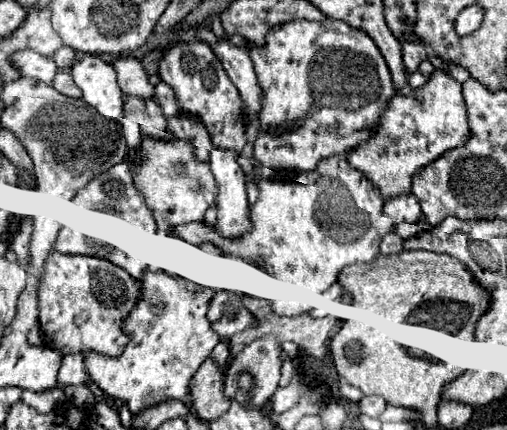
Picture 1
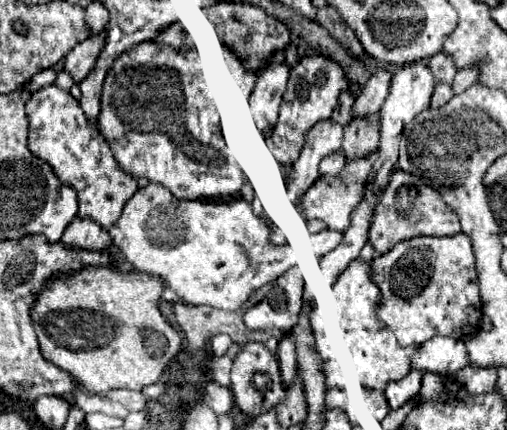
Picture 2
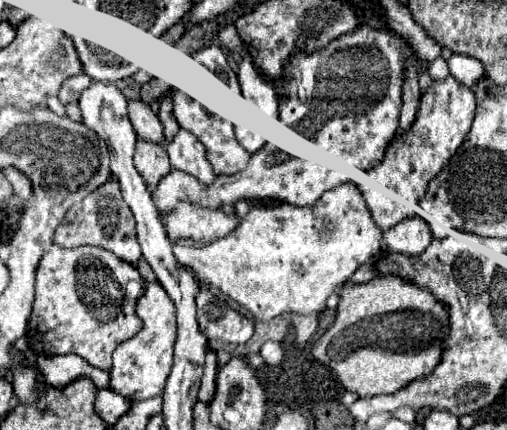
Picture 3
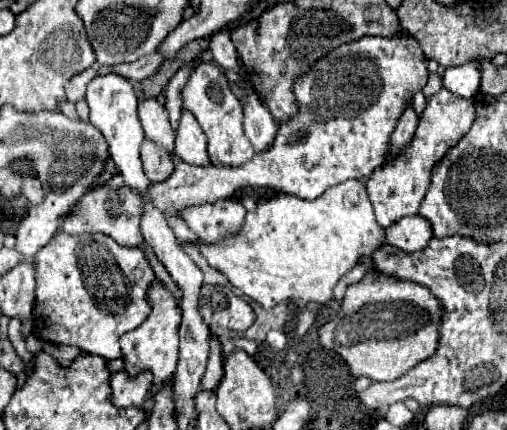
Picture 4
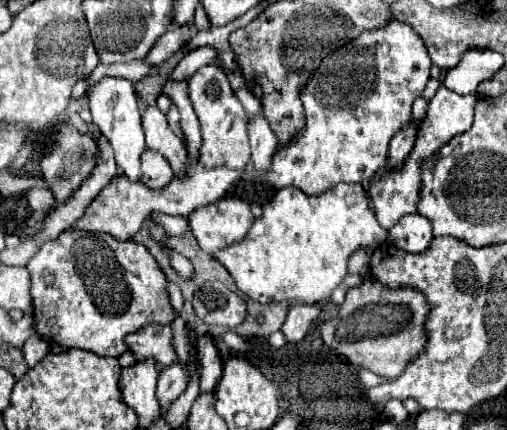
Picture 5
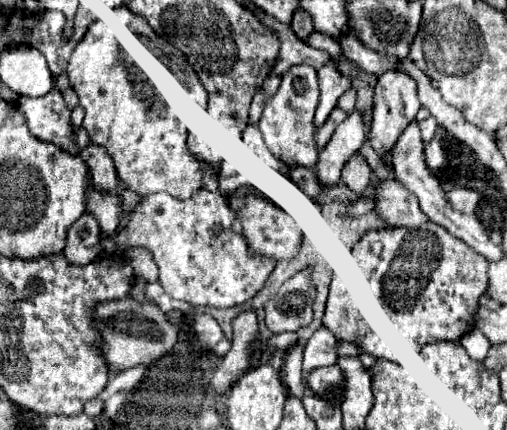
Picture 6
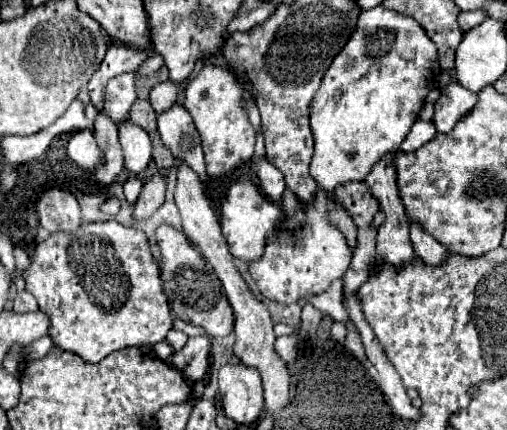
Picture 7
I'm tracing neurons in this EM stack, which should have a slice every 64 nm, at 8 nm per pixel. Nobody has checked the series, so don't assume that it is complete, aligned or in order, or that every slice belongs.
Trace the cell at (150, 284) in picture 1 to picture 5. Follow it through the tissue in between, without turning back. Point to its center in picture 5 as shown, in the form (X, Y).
(157, 343)

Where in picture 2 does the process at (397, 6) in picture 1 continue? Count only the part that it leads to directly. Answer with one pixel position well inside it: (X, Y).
(95, 17)

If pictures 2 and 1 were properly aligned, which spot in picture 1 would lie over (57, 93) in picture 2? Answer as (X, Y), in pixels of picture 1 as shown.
(434, 83)

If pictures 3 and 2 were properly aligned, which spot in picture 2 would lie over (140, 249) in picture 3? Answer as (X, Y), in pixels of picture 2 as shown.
(370, 234)

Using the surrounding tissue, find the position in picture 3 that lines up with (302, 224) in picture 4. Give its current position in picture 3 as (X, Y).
(298, 233)

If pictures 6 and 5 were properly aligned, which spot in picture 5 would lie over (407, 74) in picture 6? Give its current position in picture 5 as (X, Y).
(103, 78)

